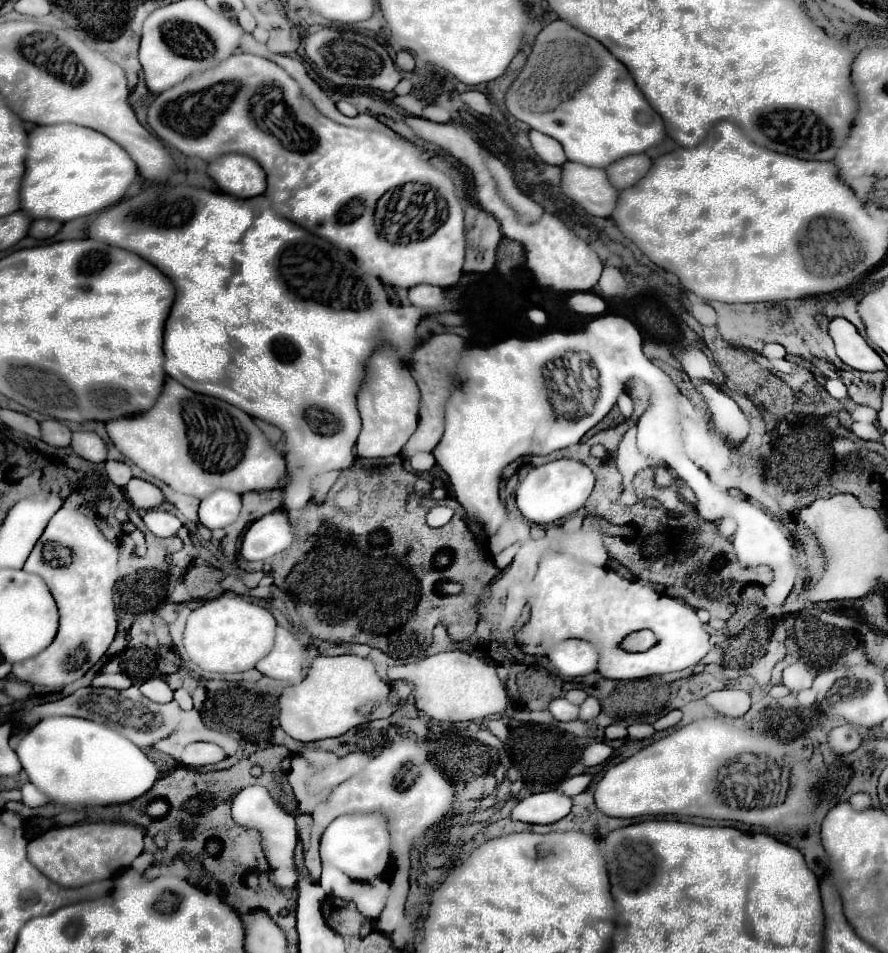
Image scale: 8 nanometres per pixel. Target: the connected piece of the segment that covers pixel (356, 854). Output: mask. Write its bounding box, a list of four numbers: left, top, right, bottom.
[319,814,389,880]

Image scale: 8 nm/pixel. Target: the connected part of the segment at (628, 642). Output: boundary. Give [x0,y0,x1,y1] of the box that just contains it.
[621,630,655,652]

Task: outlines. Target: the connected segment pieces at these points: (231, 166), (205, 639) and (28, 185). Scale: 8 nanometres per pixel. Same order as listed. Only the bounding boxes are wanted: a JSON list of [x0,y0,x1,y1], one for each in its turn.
[[207,154,267,198],[183,594,277,674],[19,124,135,222]]

